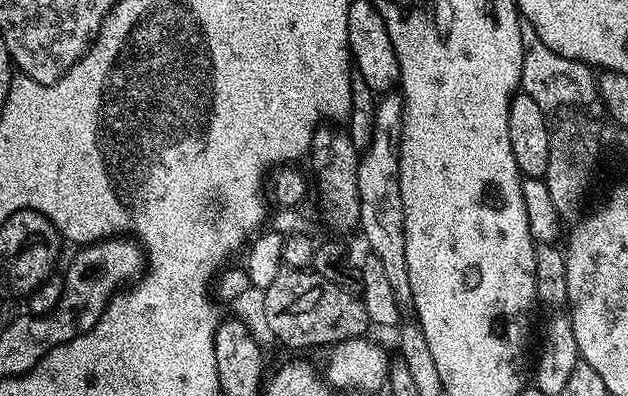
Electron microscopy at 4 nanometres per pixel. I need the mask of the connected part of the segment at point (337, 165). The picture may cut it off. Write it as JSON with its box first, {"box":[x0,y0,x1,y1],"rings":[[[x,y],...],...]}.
{"box":[308,124,360,230],"rings":[[[320,124],[314,129],[308,151],[308,163],[318,181],[321,220],[334,230],[359,229],[360,188],[358,187],[358,160],[360,152],[352,144],[349,133],[338,124]]]}

